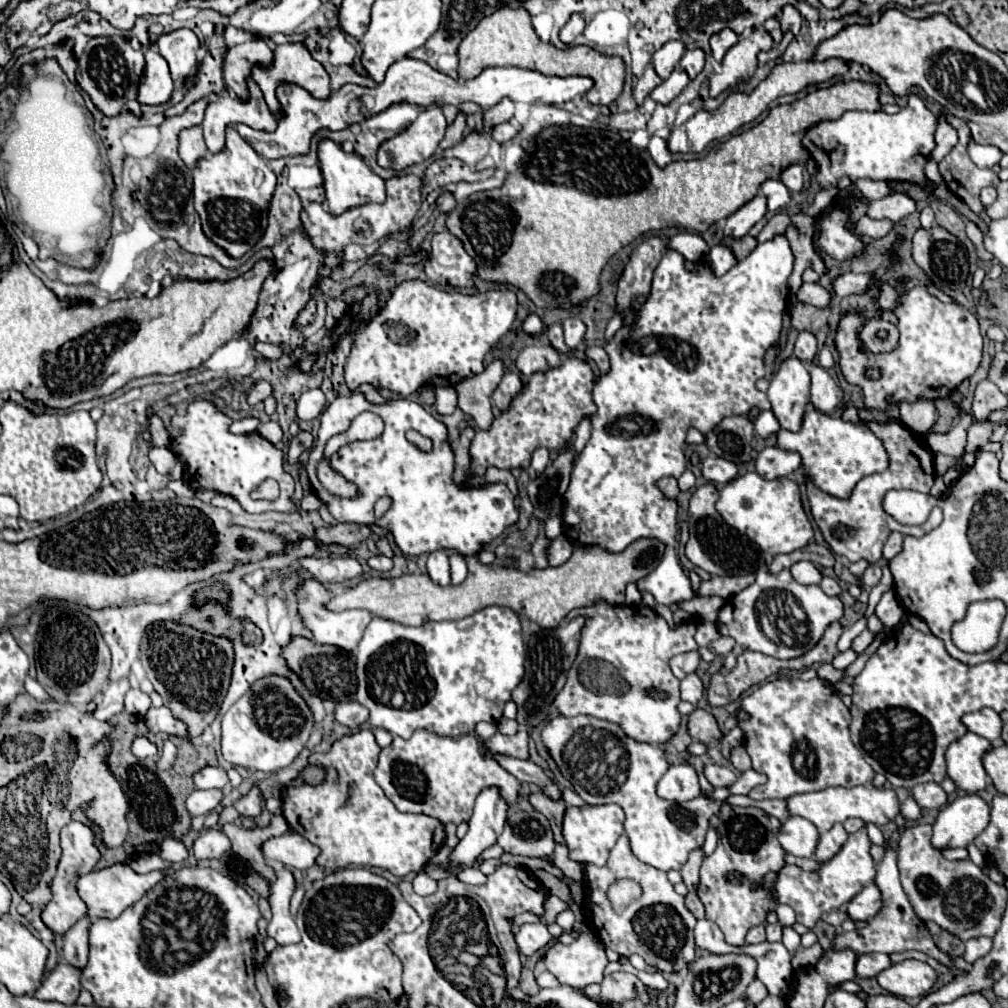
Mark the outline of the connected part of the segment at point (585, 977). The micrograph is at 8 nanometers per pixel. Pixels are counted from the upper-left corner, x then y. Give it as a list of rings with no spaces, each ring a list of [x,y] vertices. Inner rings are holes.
[[[579,934],[571,944],[557,942],[547,950],[547,970],[565,986],[585,988],[587,984],[601,982],[607,966],[607,954],[597,946],[593,934]]]

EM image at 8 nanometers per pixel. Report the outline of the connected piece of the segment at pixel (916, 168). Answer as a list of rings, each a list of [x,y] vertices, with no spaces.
[[[915,94],[909,96],[909,104],[897,114],[879,112],[845,112],[839,120],[827,120],[813,126],[805,138],[803,146],[817,162],[815,182],[821,188],[833,188],[847,176],[851,182],[861,178],[869,180],[899,180],[921,184],[933,190],[937,184],[927,180],[925,164],[935,148],[937,116],[923,104]]]

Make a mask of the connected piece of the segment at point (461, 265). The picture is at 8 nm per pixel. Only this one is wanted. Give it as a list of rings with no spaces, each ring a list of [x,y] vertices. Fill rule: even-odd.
[[[441,232],[431,240],[431,251],[423,264],[423,270],[437,286],[473,288],[477,264],[465,252],[463,242],[457,236]]]

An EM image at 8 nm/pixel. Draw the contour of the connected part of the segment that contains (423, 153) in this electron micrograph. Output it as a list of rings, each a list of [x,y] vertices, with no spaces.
[[[431,106],[417,116],[417,120],[395,138],[383,142],[379,146],[377,164],[381,168],[405,170],[413,164],[425,162],[437,152],[439,142],[443,140],[447,128],[447,120],[439,106]]]

